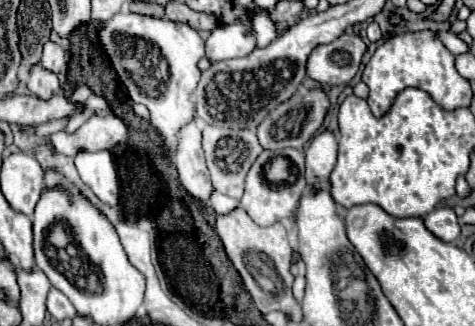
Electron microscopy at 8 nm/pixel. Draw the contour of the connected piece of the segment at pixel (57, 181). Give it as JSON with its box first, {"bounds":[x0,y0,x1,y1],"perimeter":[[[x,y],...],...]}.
{"bounds":[44,169,64,189],"perimeter":[[[44,169],[44,189],[54,189],[58,185],[64,185],[64,175],[56,169]]]}

